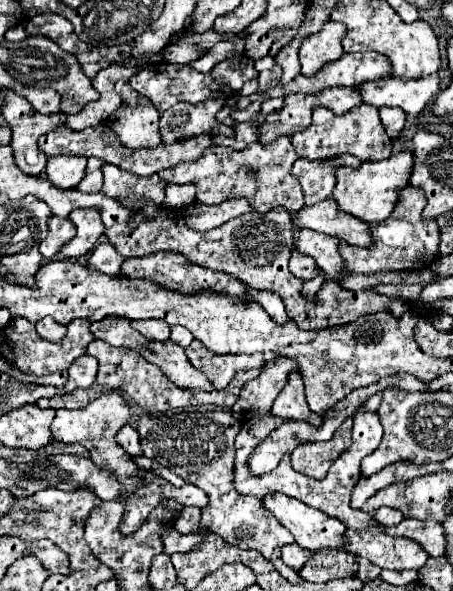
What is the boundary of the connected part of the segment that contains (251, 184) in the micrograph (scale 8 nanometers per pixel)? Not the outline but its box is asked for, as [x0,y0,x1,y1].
[162,137,304,213]

